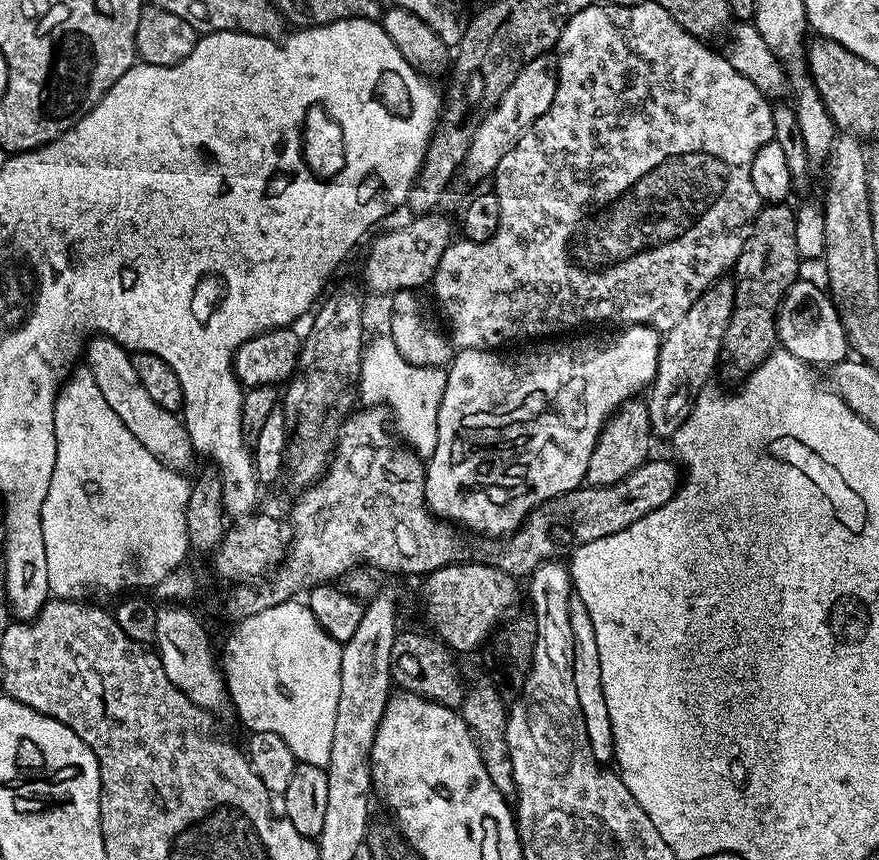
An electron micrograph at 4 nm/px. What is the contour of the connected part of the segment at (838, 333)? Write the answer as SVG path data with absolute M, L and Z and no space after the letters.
M794 286L786 290L780 308L776 312L776 338L779 347L789 352L793 361L811 366L826 364L833 366L849 359L850 345L848 332L835 302L827 289L800 288Z

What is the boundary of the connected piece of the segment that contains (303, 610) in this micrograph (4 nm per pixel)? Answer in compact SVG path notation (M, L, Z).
M296 598L270 606L262 610L262 614L250 614L250 618L239 621L235 627L228 640L226 654L222 656L222 671L231 707L236 707L249 733L278 734L280 738L286 738L286 744L294 749L299 763L327 769L330 742L334 742L334 714L338 714L338 693L342 687L344 646L330 638L307 603Z

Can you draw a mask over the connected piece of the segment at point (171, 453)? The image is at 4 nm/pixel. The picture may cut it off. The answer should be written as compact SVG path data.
M93 335L86 344L86 366L94 374L95 388L102 390L106 403L122 422L126 422L126 430L154 454L168 468L177 470L188 470L192 464L192 452L194 456L194 445L188 437L187 427L177 413L166 410L150 398L146 386L138 379L138 370L134 370L132 356L128 349L122 347L117 340L111 340L108 336Z

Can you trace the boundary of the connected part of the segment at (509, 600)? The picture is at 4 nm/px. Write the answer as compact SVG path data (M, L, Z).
M447 564L427 573L425 580L428 581L424 584L424 612L432 623L431 631L457 653L472 652L479 644L486 643L488 635L495 630L496 623L515 606L516 599L522 596L521 585L520 588L516 585L515 578L492 564Z

